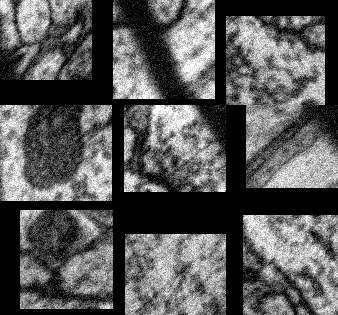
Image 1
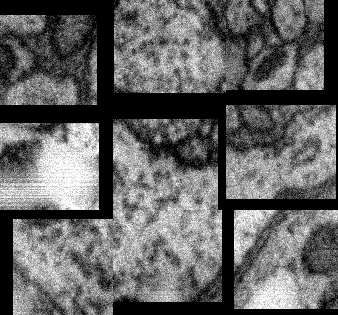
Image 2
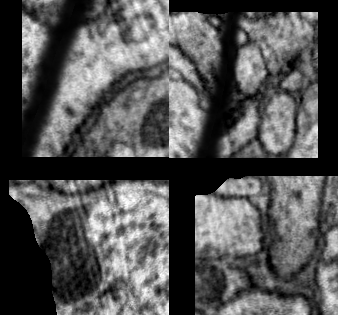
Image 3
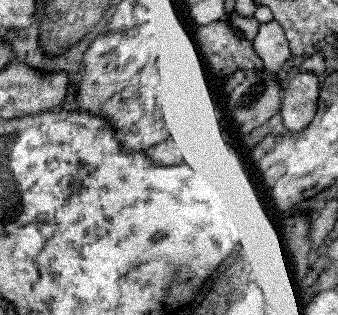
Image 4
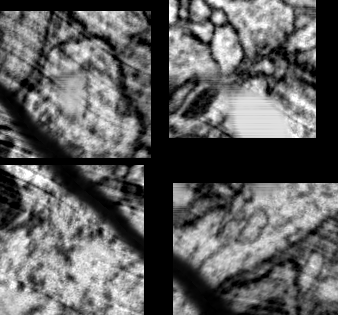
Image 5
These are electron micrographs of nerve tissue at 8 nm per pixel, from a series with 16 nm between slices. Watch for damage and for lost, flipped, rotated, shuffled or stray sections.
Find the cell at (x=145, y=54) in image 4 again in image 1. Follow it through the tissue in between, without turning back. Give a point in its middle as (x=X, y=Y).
(x=202, y=130)

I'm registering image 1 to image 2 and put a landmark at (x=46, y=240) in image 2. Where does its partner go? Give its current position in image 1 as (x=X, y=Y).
(x=286, y=221)

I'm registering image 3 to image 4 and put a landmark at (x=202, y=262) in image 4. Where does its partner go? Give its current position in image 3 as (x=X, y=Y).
(x=56, y=129)

